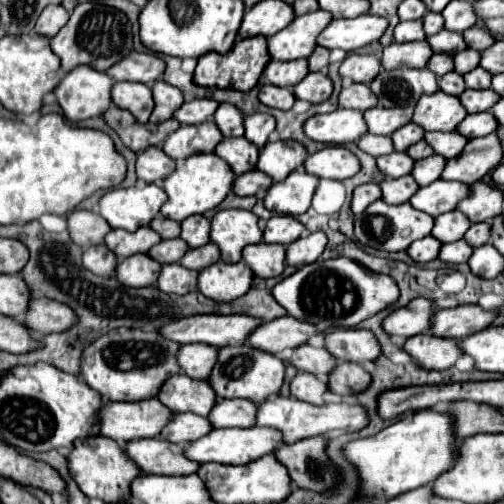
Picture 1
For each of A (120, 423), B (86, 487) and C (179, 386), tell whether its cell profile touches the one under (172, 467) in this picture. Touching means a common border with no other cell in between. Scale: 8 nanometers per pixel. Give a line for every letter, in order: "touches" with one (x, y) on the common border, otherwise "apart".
A: touches (139, 438)
B: touches (130, 460)
C: apart

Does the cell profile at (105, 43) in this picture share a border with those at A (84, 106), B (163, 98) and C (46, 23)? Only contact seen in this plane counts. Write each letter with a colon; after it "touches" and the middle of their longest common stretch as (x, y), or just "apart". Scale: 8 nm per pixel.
A: touches (86, 65)
B: apart
C: touches (61, 27)

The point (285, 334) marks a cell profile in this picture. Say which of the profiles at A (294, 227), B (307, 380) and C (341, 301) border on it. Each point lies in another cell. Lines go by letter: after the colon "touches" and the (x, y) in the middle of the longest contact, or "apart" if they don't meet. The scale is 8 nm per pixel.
A: apart
B: apart
C: touches (304, 321)

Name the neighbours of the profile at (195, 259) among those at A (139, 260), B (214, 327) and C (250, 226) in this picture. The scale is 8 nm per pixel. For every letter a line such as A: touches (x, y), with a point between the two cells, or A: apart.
A: apart
B: apart
C: touches (217, 248)

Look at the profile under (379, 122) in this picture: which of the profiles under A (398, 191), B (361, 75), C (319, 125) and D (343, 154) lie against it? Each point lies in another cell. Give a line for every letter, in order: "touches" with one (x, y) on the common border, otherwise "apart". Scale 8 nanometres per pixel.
A: apart
B: apart
C: touches (364, 122)
D: apart

